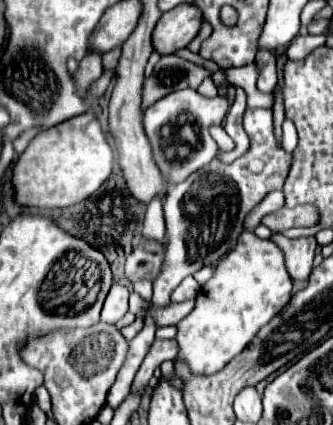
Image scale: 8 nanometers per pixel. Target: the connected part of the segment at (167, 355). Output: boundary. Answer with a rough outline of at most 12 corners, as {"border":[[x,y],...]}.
{"border":[[154,339],[134,387],[144,391],[154,369],[174,359],[178,345],[174,339]]}

